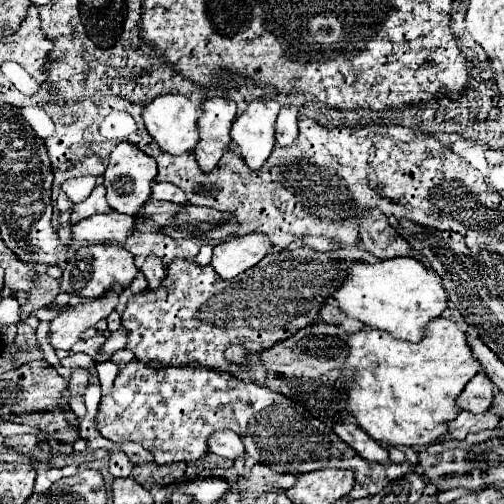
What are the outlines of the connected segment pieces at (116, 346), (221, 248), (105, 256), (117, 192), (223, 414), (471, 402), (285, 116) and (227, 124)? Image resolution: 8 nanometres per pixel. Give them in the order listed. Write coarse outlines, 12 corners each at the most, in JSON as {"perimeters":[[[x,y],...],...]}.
{"perimeters":[[[119,331],[107,337],[99,353],[115,353],[127,343],[127,331]],[[259,233],[213,247],[211,267],[227,281],[267,255]],[[121,245],[81,247],[61,291],[99,299],[129,289],[139,269]],[[131,143],[111,151],[103,173],[107,203],[143,207],[157,175],[155,159]],[[199,367],[119,369],[95,419],[155,463],[219,429],[275,473],[355,471],[351,499],[417,465],[363,461],[291,399]],[[477,373],[457,397],[459,409],[483,413],[495,385]],[[283,105],[277,119],[277,143],[293,145],[299,137],[295,105]],[[207,99],[195,159],[211,173],[231,143],[235,101]]]}

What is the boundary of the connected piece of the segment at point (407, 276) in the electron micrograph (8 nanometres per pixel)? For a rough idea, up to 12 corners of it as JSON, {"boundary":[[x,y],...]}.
{"boundary":[[413,257],[353,261],[331,297],[345,315],[417,343],[447,307]]}

